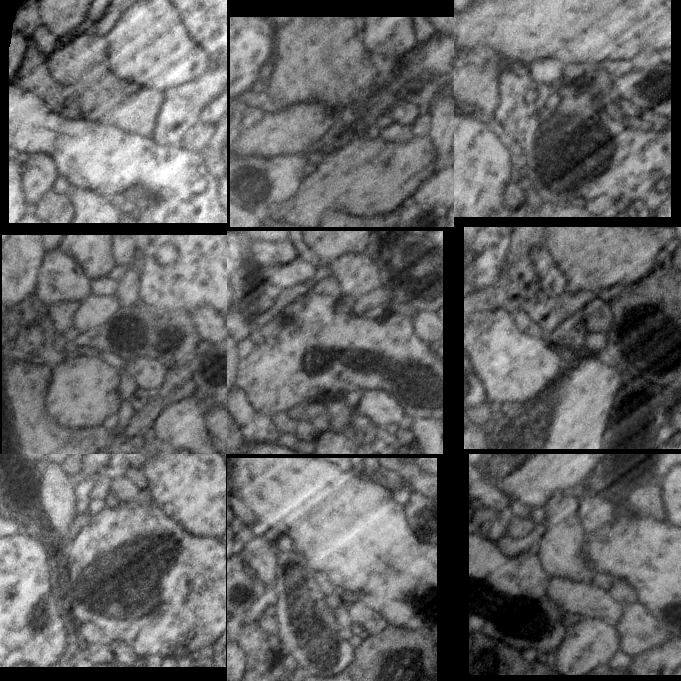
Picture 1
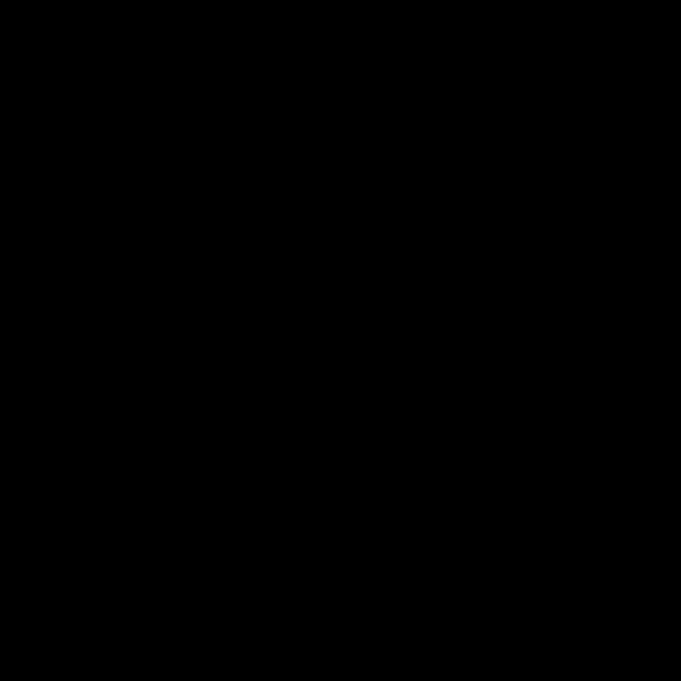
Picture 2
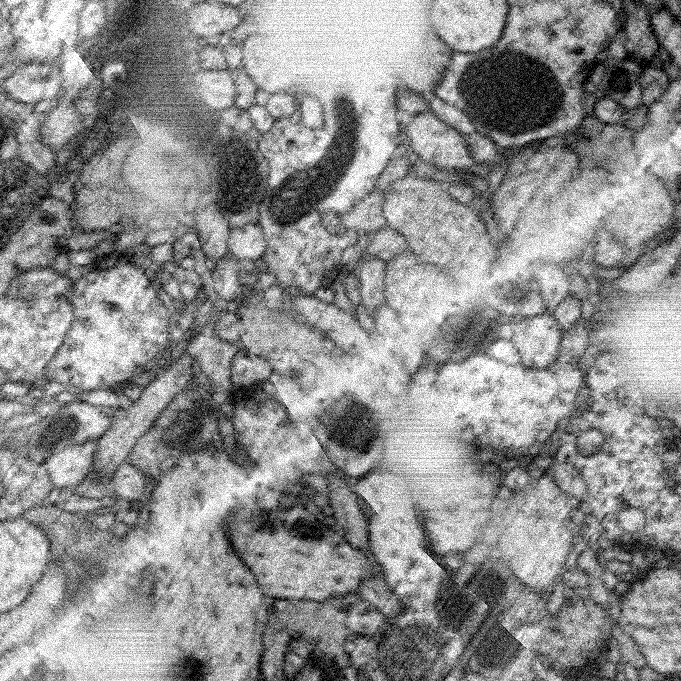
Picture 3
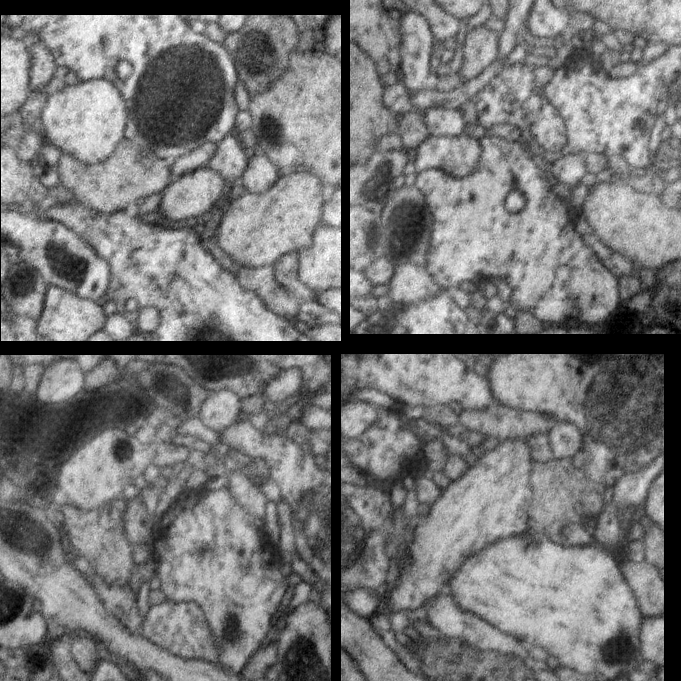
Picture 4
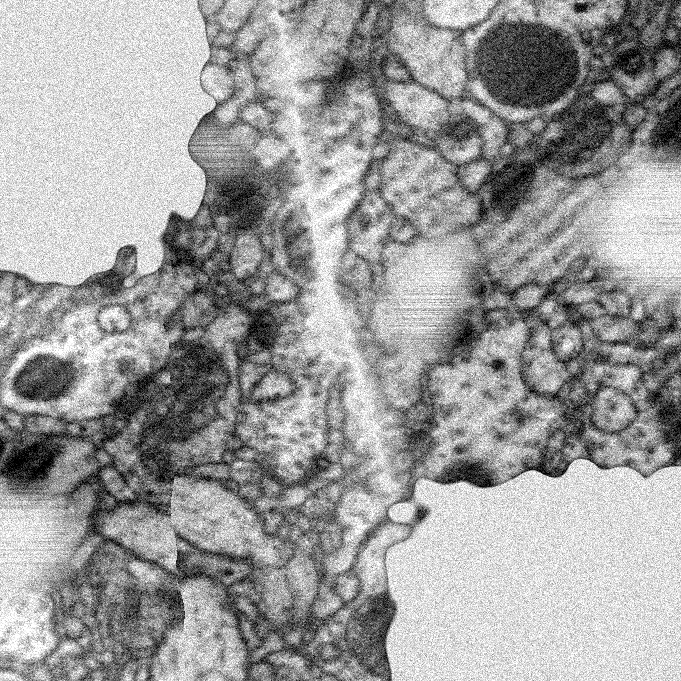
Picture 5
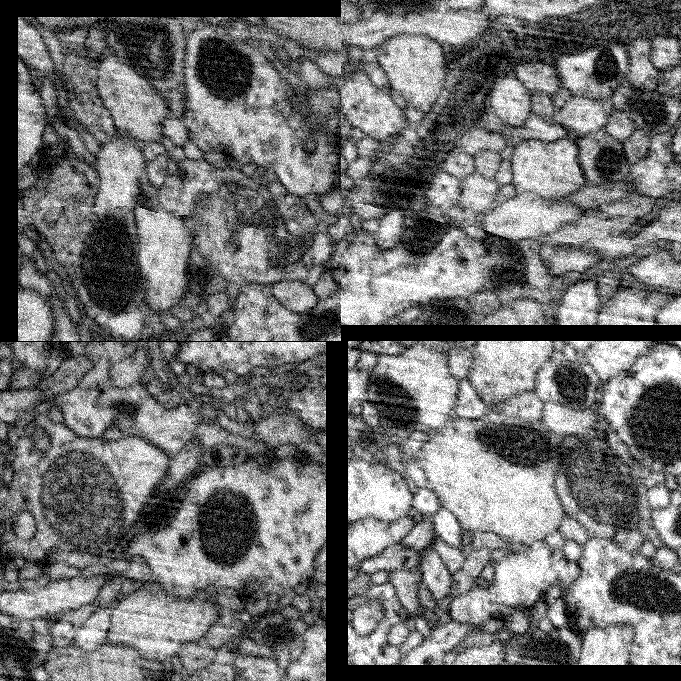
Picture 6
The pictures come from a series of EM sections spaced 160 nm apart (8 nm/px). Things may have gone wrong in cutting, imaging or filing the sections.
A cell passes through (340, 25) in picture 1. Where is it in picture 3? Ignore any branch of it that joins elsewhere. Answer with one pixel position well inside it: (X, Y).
(552, 211)

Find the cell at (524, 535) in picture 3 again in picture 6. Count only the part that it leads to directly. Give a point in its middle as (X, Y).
(156, 625)

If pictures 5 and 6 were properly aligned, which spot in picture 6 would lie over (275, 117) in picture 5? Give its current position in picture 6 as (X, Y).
(498, 183)

